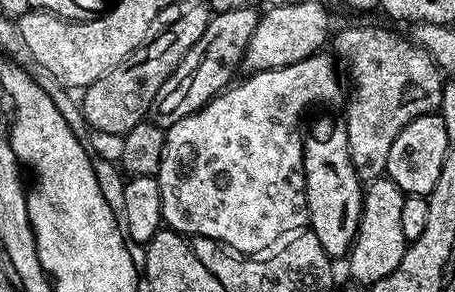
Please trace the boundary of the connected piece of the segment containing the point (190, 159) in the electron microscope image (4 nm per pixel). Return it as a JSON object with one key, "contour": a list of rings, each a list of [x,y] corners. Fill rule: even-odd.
{"contour":[[[320,52],[311,54],[305,60],[297,64],[289,64],[272,70],[257,70],[246,75],[244,82],[236,81],[227,87],[216,98],[206,102],[198,112],[185,116],[185,120],[177,120],[177,124],[166,127],[165,141],[163,143],[163,159],[159,165],[159,187],[161,188],[161,208],[163,209],[164,223],[177,233],[190,236],[192,239],[211,238],[222,244],[228,251],[239,256],[259,256],[270,251],[278,238],[286,239],[296,232],[302,231],[308,225],[307,221],[307,193],[305,184],[307,175],[303,173],[303,144],[305,141],[304,131],[299,130],[299,121],[303,113],[310,106],[331,106],[335,101],[342,99],[345,94],[345,86],[339,83],[339,74],[335,71],[336,59],[330,53]]]}

